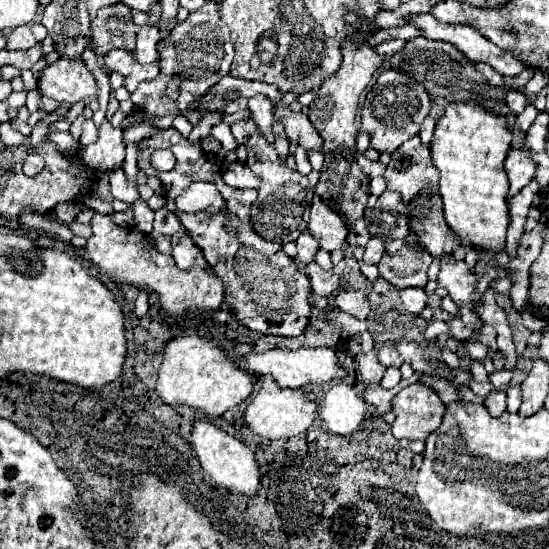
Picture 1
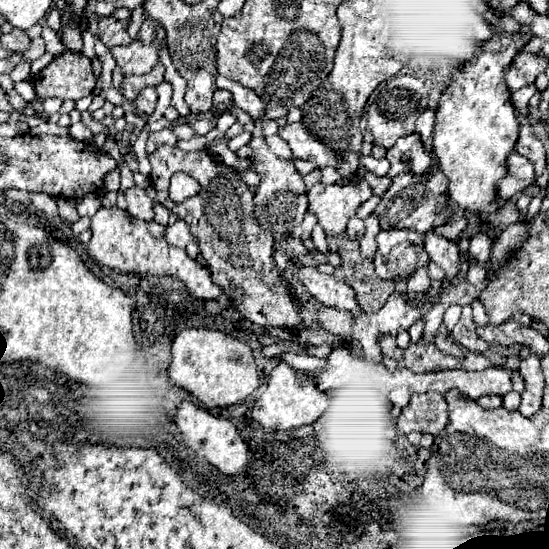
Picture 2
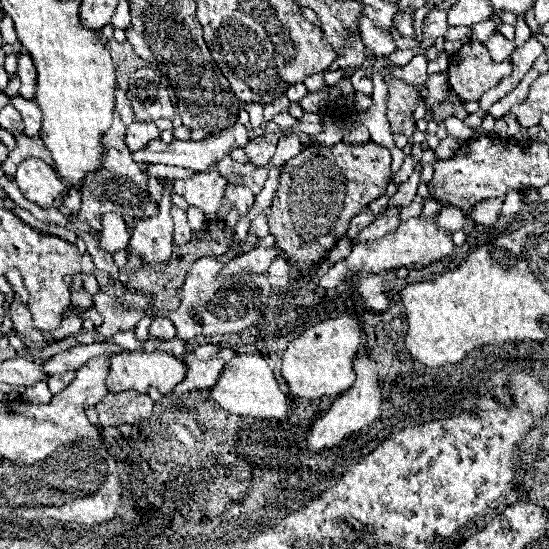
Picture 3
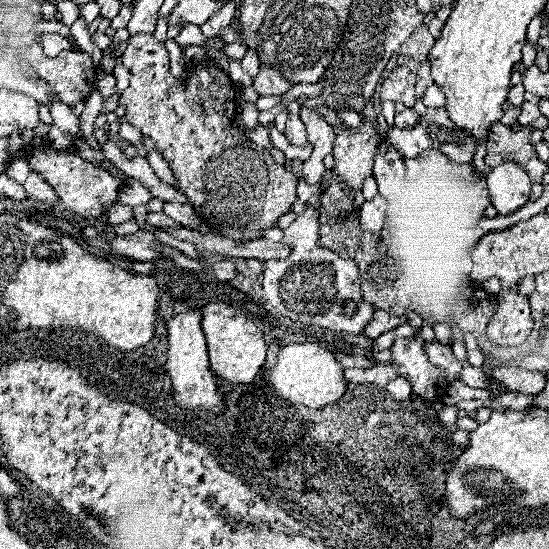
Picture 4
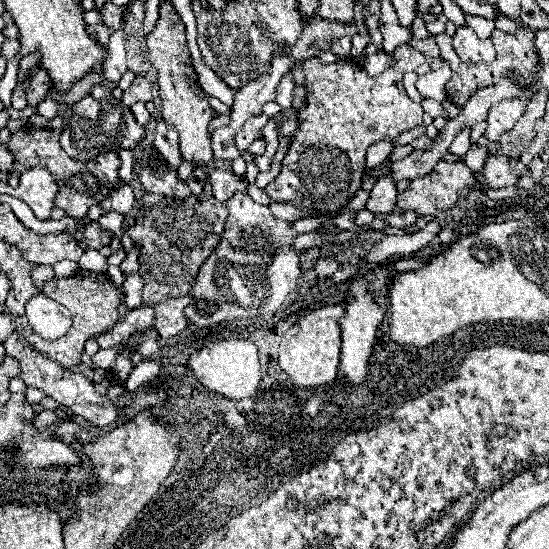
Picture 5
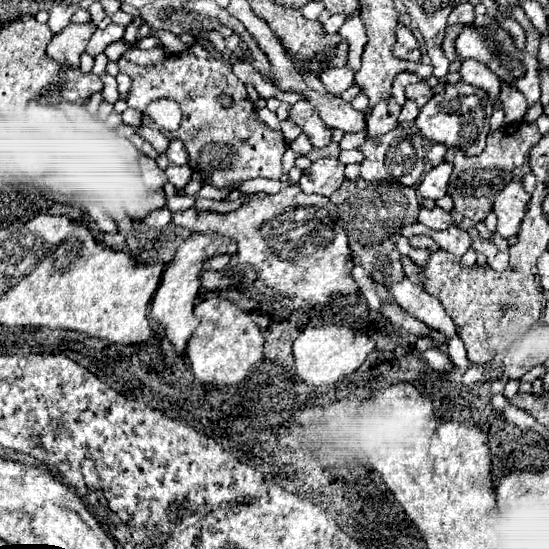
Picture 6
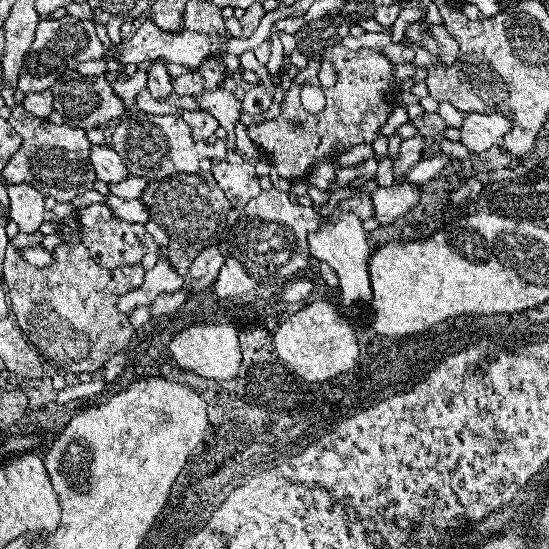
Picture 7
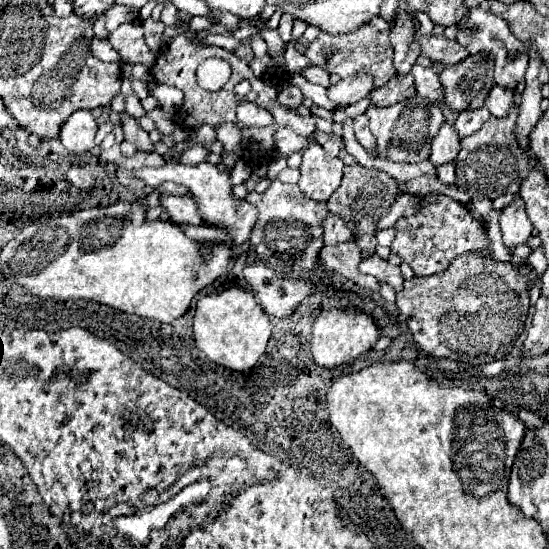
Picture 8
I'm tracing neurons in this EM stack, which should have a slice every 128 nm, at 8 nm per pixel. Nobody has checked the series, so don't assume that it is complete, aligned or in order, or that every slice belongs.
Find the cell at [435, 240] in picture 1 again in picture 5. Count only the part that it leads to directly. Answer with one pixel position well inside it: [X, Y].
[139, 112]

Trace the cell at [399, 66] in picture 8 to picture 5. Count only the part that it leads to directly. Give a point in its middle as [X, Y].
[166, 139]

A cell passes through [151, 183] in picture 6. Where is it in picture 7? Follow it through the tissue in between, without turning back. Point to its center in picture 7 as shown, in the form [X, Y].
[410, 151]

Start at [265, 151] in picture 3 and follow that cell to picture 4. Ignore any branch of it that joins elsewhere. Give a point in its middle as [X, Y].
[296, 133]

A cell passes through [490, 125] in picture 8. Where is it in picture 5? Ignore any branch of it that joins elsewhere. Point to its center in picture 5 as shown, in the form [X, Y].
[82, 184]

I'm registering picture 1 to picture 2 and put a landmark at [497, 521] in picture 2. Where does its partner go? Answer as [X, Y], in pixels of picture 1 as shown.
[489, 525]

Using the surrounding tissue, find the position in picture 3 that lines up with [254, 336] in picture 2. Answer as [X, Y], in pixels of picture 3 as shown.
[293, 335]

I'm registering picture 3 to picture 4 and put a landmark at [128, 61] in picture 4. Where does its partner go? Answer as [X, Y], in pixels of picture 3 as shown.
[415, 68]

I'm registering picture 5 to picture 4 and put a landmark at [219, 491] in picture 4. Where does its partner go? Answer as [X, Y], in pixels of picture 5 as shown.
[328, 498]

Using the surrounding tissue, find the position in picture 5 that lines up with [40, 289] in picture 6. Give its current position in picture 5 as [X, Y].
[498, 280]

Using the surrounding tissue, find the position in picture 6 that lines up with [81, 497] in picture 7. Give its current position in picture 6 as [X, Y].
[478, 490]

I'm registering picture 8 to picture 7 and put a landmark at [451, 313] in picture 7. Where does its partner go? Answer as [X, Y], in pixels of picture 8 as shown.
[100, 306]

